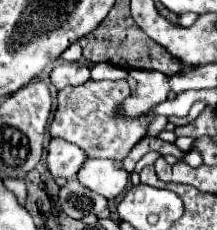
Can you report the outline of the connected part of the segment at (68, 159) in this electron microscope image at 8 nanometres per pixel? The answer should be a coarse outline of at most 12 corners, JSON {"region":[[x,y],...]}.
{"region":[[67,140],[49,142],[47,168],[55,178],[75,178],[87,154]]}

